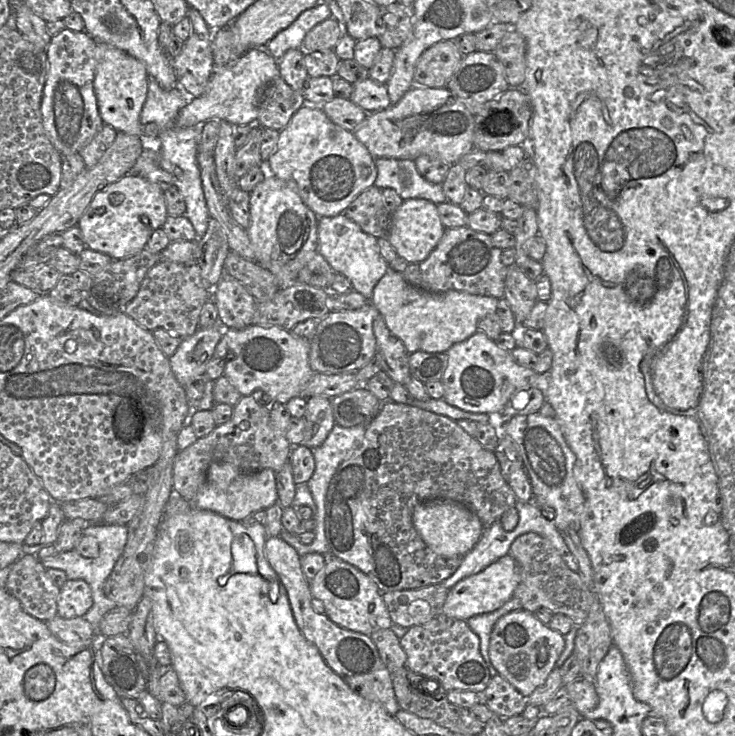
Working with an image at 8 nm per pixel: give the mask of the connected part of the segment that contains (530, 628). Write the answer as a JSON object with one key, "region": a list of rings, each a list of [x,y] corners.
{"region":[[[519,609],[502,616],[494,625],[489,656],[497,672],[527,698],[546,681],[564,648],[561,633],[543,624],[532,612]]]}

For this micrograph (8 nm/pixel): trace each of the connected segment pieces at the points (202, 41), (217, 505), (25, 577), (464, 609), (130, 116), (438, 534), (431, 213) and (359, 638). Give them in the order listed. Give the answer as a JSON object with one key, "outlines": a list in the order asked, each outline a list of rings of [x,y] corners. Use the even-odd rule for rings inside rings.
{"outlines":[[[[190,7],[187,16],[192,25],[191,34],[180,54],[173,59],[173,68],[178,83],[196,98],[206,92],[214,72],[213,30],[196,9]]],[[[214,462],[209,466],[205,483],[191,501],[191,505],[241,522],[251,514],[266,510],[277,502],[276,472],[272,469],[244,472],[231,463]]],[[[25,553],[12,564],[5,589],[16,597],[23,610],[33,617],[47,622],[57,615],[60,587],[53,583],[47,575],[46,568],[35,554]]],[[[507,554],[490,564],[484,570],[460,580],[450,588],[442,614],[466,621],[474,615],[493,612],[513,597],[519,581],[518,566],[515,560]]],[[[97,42],[94,92],[104,124],[117,132],[143,135],[140,114],[148,93],[149,76],[144,63],[126,52],[103,42]]],[[[430,500],[418,504],[412,514],[415,529],[436,554],[451,558],[465,556],[480,540],[484,525],[468,507],[452,500]]],[[[412,198],[404,200],[392,213],[386,237],[398,256],[410,264],[424,261],[437,246],[444,231],[445,227],[440,220],[437,204],[426,199]]],[[[279,536],[268,537],[264,545],[264,553],[287,591],[294,620],[305,639],[317,648],[331,670],[339,675],[355,693],[377,703],[390,716],[395,716],[400,707],[395,697],[392,676],[382,662],[371,638],[342,628],[325,615],[323,605],[313,598],[310,583],[303,574],[301,556],[283,539]]]]}

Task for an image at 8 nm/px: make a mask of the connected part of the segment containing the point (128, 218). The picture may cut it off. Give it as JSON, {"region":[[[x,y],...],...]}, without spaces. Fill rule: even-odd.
{"region":[[[127,173],[96,193],[78,221],[86,247],[124,259],[142,251],[151,234],[161,228],[168,216],[162,189],[141,176]]]}

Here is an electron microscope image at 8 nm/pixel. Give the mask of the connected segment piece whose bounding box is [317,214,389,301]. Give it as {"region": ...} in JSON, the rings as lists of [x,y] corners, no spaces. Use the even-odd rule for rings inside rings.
{"region":[[[345,214],[319,217],[317,232],[318,252],[335,273],[344,275],[351,282],[354,291],[370,301],[376,284],[389,269],[388,263],[380,254],[377,238],[365,233]]]}

